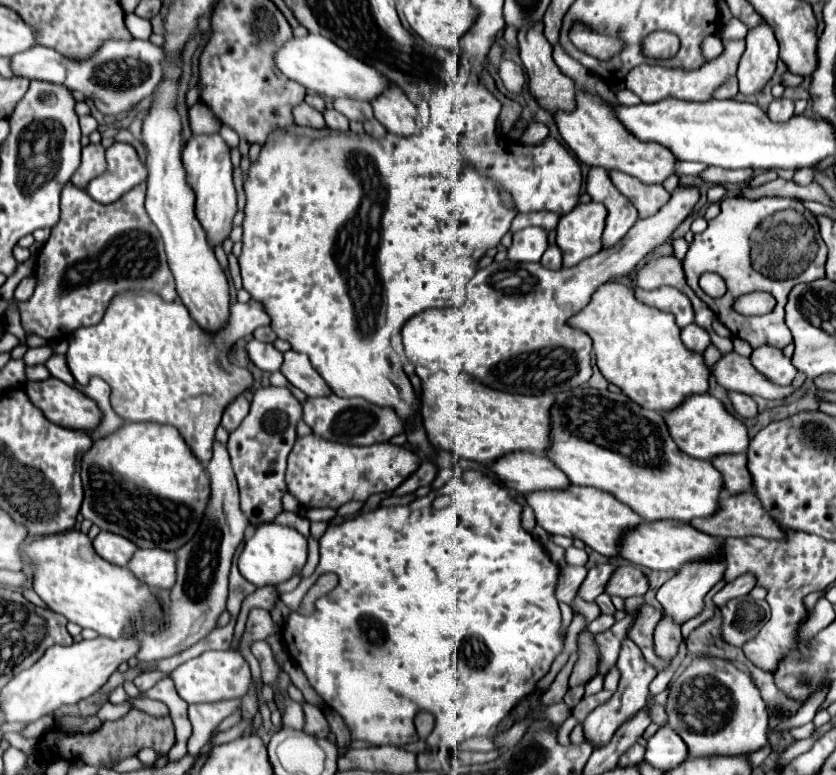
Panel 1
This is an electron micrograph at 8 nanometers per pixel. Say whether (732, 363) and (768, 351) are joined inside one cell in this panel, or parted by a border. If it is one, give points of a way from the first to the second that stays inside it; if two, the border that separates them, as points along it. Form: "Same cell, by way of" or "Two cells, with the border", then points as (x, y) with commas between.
Two cells, with the border (749, 358), (753, 369), (756, 369), (762, 376), (765, 376), (769, 383), (777, 384), (777, 387), (788, 387), (791, 385)

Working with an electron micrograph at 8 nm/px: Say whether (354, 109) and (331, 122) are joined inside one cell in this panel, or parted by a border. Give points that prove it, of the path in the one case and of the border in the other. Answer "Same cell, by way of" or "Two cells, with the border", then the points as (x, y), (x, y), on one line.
Two cells, with the border (331, 105), (338, 112), (344, 113), (344, 116), (347, 116), (349, 121)

